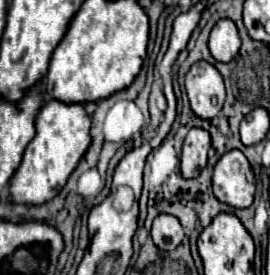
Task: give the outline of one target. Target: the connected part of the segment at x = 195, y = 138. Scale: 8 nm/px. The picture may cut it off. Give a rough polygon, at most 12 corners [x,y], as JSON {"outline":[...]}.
{"outline":[[192,127],[180,155],[186,179],[206,167],[210,133]]}

